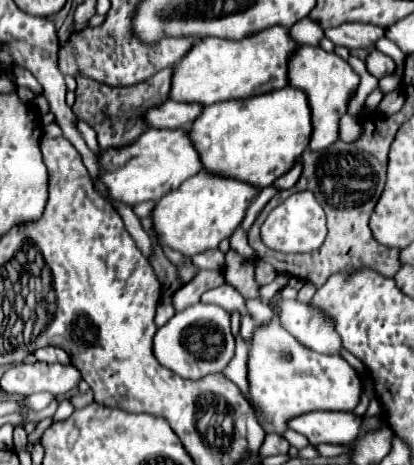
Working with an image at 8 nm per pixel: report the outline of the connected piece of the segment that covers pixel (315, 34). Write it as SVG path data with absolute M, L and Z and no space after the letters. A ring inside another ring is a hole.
M302 18L298 24L294 24L294 26L290 28L290 34L292 34L294 40L296 40L298 44L302 44L302 46L306 46L306 44L318 46L320 38L324 38L322 26L320 26L316 20L312 20L312 18Z

